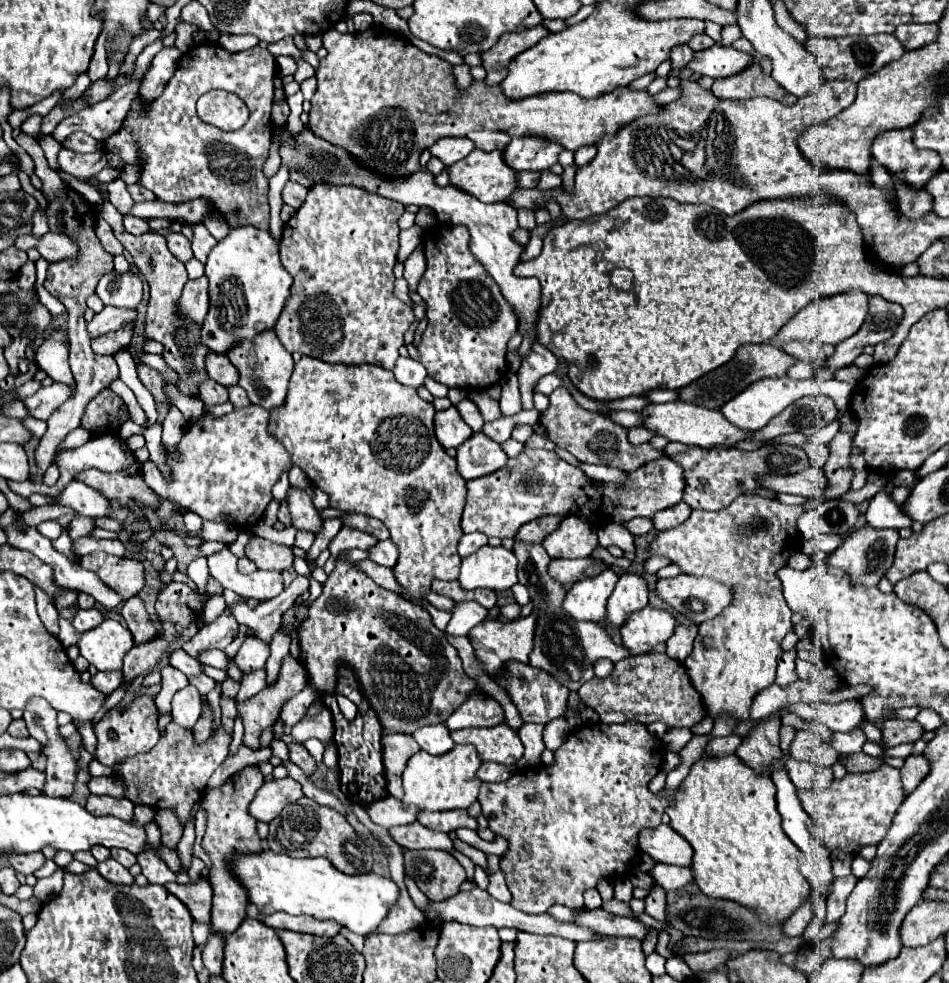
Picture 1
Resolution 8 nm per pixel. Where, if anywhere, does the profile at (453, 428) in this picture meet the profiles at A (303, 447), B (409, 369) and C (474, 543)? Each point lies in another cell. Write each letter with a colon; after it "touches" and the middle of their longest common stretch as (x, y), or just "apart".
A: touches (435, 432)
B: apart
C: apart

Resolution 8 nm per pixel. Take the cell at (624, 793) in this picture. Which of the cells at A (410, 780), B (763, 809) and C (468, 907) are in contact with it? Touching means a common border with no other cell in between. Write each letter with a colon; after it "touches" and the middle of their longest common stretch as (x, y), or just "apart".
A: touches (478, 791)
B: touches (671, 802)
C: touches (524, 911)

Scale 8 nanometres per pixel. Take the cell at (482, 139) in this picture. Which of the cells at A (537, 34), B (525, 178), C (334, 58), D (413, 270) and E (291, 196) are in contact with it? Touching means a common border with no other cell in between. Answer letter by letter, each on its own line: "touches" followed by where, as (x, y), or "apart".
A: apart
B: apart
C: touches (490, 130)
D: apart
E: apart

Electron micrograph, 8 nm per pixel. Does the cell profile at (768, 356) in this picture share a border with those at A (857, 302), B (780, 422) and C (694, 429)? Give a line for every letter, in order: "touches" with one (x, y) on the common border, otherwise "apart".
A: touches (775, 345)
B: apart
C: touches (698, 405)

